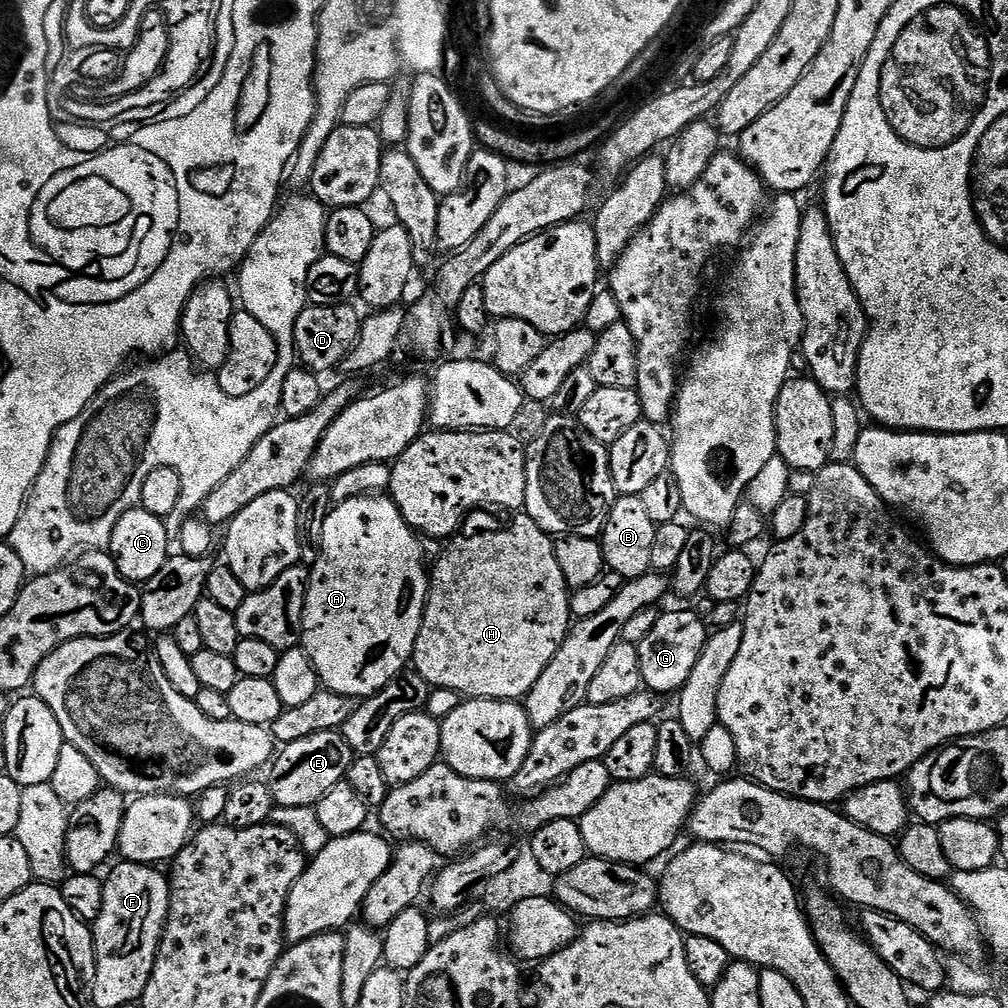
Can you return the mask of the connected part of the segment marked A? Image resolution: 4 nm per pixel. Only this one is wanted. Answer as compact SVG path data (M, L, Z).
M387 495L350 498L335 505L325 518L319 556L310 568L302 614L300 644L327 691L367 698L382 691L409 667L424 621L430 572L420 549L420 536L402 518Z

